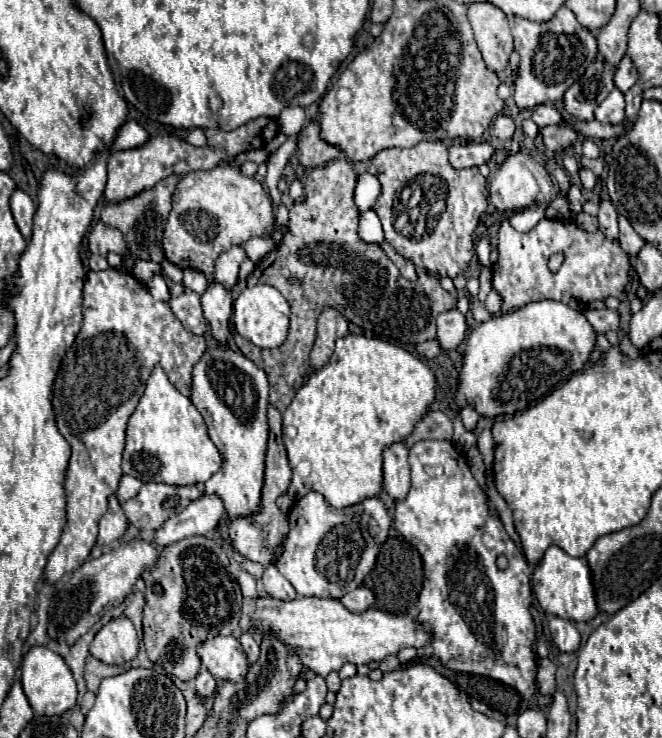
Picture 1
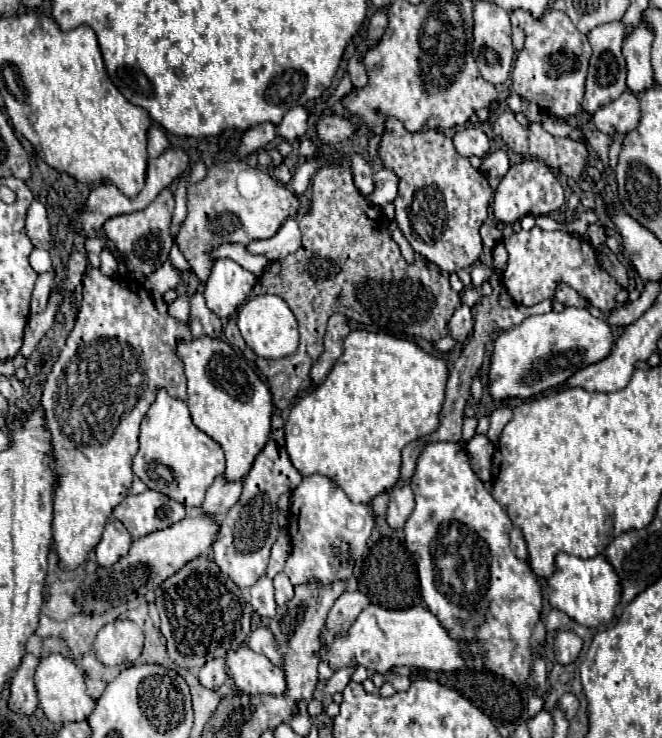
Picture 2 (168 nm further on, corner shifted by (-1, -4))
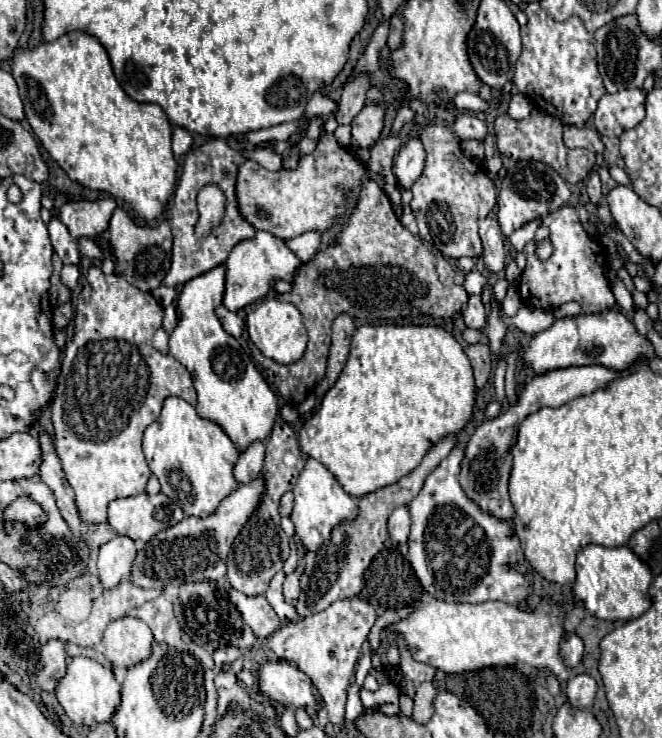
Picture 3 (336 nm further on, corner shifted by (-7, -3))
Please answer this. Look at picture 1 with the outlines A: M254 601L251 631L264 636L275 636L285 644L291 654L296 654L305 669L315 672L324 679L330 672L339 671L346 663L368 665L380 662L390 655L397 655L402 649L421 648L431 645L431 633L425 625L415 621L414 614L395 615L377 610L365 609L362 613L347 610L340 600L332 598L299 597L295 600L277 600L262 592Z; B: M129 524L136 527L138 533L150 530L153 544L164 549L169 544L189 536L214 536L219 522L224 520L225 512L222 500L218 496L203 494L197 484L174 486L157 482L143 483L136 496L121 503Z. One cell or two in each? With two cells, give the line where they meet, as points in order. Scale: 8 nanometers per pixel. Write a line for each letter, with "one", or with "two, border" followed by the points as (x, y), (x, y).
A: one
B: two, border (204, 495), (194, 499), (182, 511), (168, 517), (152, 532)

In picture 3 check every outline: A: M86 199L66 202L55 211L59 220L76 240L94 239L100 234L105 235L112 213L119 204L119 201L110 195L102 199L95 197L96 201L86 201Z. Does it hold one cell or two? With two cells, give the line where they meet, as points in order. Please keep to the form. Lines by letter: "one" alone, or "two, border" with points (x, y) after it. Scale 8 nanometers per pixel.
A: one

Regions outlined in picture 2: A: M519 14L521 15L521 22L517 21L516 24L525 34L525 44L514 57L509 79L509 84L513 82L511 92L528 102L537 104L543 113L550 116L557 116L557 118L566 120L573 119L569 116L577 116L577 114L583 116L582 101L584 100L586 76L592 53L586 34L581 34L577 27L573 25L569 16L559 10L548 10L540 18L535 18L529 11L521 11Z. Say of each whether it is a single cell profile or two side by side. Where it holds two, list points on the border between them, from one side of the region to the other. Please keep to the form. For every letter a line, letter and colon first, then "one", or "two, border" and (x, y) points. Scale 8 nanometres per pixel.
A: one

